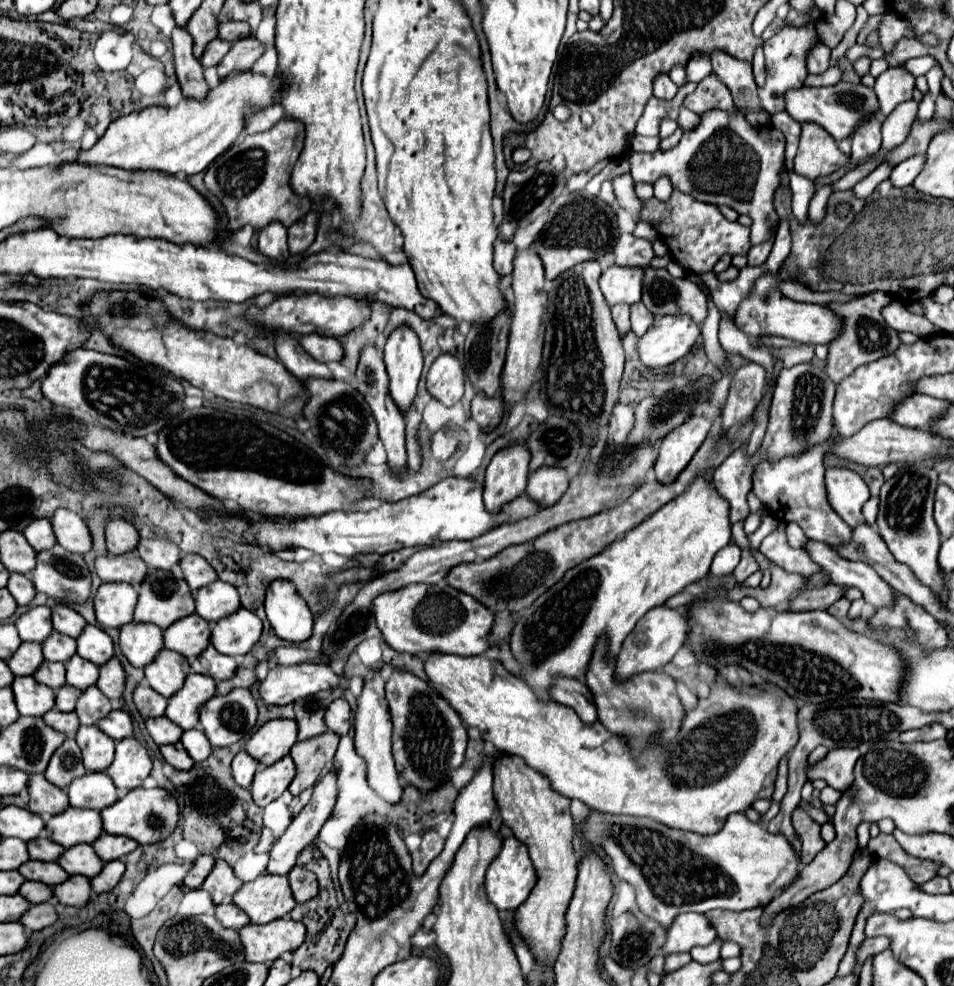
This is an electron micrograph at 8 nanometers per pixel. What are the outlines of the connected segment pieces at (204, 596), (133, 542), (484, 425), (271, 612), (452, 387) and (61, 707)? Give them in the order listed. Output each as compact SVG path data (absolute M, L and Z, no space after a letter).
M215 580L213 584L199 588L195 594L195 614L199 614L209 624L233 614L239 606L241 604L237 590L221 580Z
M111 518L105 524L105 544L109 554L123 554L133 550L139 542L139 534L125 518Z
M477 394L471 402L471 418L481 426L483 432L495 430L495 426L501 422L505 412L501 396L485 398L483 394Z
M273 580L265 592L265 612L275 634L287 642L303 642L311 636L313 614L289 580Z
M441 354L429 368L427 392L445 406L453 406L463 396L463 368L453 354Z
M65 684L59 690L55 690L55 710L59 710L59 712L73 712L77 694L81 694L81 690L77 690L77 688L69 686L69 684Z

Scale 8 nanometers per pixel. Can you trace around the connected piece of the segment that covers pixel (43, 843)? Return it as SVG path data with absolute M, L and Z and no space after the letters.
M41 836L41 838L33 840L33 842L27 842L27 852L29 852L31 860L55 862L65 852L65 848L61 848L59 844L55 844L47 836Z

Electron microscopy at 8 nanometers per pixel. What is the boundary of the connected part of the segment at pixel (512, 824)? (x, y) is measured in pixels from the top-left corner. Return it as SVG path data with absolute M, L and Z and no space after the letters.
M501 754L493 762L493 794L499 806L503 824L513 830L513 836L527 844L529 856L537 870L537 884L529 898L515 912L515 926L531 946L537 960L553 964L559 954L559 944L565 934L565 910L575 890L577 858L571 846L573 818L569 798L553 790L549 778L525 764L521 756Z

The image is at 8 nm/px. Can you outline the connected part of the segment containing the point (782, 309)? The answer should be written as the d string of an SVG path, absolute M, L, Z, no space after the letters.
M761 274L761 278L755 280L755 286L751 288L749 298L745 298L737 312L735 312L735 326L745 332L747 336L781 336L781 338L789 338L789 340L797 340L803 344L829 344L839 328L841 328L841 320L827 310L825 306L819 304L805 304L805 302L795 302L789 300L781 294L781 290L777 288L779 280L773 274Z

